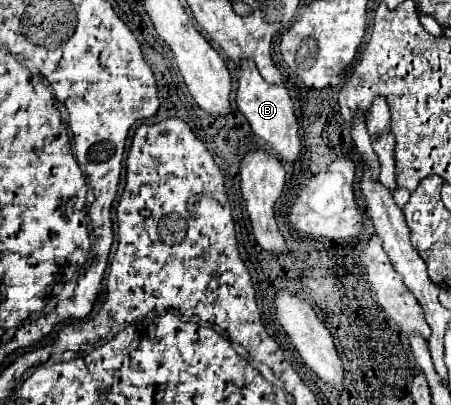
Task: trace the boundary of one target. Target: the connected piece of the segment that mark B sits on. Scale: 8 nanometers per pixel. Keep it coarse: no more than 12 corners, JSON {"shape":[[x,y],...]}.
{"shape":[[243,62],[237,106],[253,134],[295,162],[301,136],[285,86]]}

